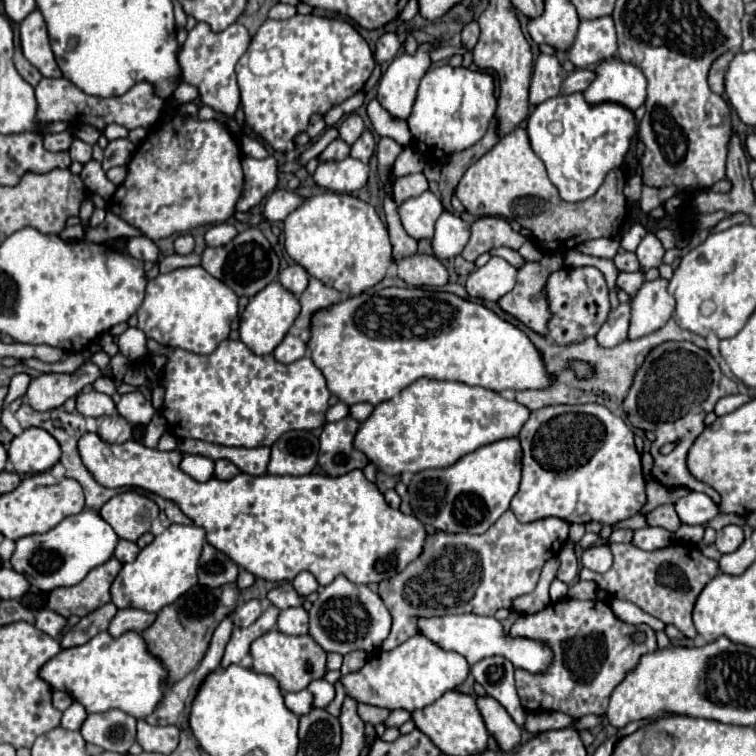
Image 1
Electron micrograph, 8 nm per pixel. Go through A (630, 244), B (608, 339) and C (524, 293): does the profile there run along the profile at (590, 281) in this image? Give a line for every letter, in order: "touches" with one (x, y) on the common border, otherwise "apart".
A: apart
B: touches (603, 322)
C: touches (546, 299)

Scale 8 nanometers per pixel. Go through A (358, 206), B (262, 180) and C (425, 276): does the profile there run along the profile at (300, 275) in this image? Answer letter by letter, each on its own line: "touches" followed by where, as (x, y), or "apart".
A: touches (303, 267)
B: apart
C: apart

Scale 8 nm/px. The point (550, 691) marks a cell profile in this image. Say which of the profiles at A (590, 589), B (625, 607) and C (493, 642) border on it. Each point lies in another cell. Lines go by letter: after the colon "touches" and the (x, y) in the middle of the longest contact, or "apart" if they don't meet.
A: touches (581, 598)
B: touches (627, 622)
C: touches (538, 640)

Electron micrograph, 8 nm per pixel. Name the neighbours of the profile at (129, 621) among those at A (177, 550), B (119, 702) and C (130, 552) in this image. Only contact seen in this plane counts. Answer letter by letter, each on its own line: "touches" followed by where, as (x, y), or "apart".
A: touches (139, 609)
B: touches (122, 633)
C: apart

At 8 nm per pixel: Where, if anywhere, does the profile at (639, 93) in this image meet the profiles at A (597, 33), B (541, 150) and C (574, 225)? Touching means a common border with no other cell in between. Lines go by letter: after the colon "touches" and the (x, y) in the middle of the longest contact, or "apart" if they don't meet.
A: touches (607, 58)
B: touches (605, 101)
C: apart

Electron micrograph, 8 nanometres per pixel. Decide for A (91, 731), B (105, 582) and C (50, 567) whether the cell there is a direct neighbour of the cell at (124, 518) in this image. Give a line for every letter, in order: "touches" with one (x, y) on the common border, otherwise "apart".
A: apart
B: apart
C: touches (109, 524)

